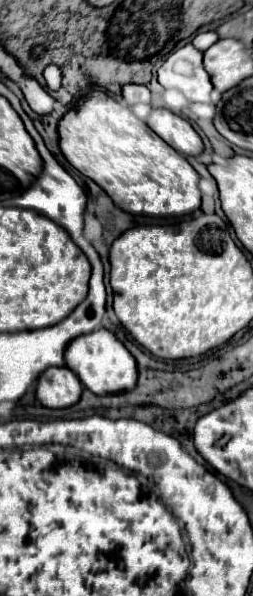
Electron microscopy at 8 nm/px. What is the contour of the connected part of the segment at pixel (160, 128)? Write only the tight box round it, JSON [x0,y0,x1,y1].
[146,108,202,156]

